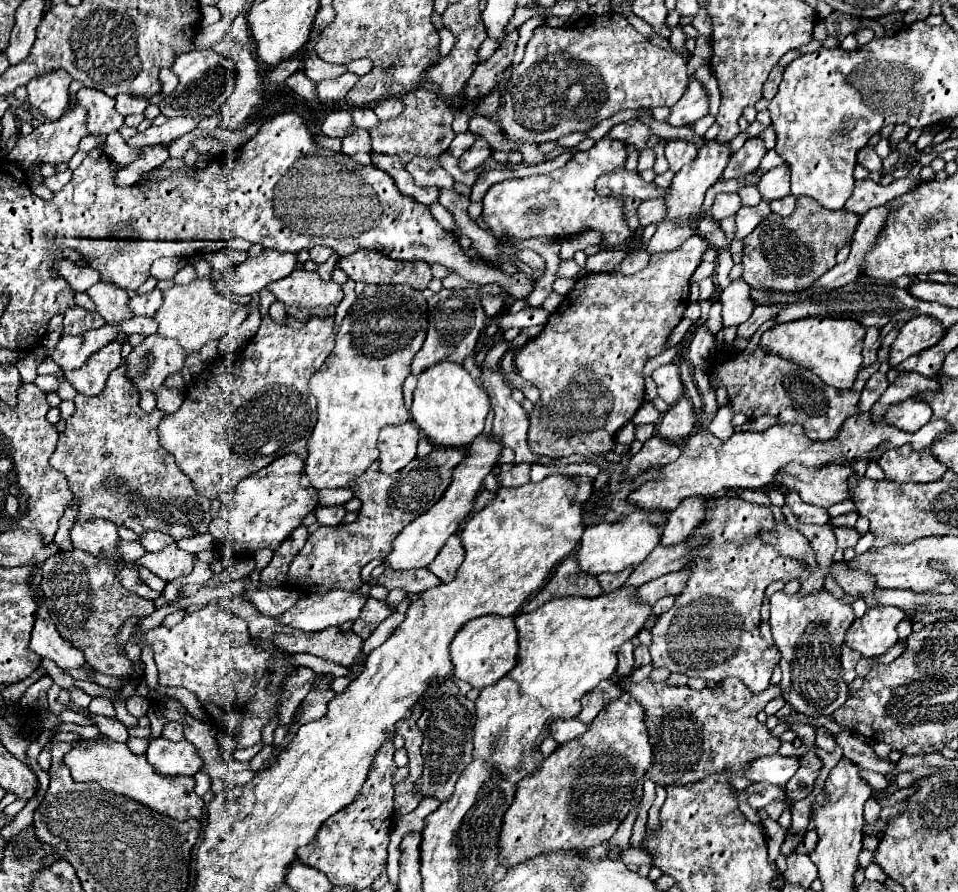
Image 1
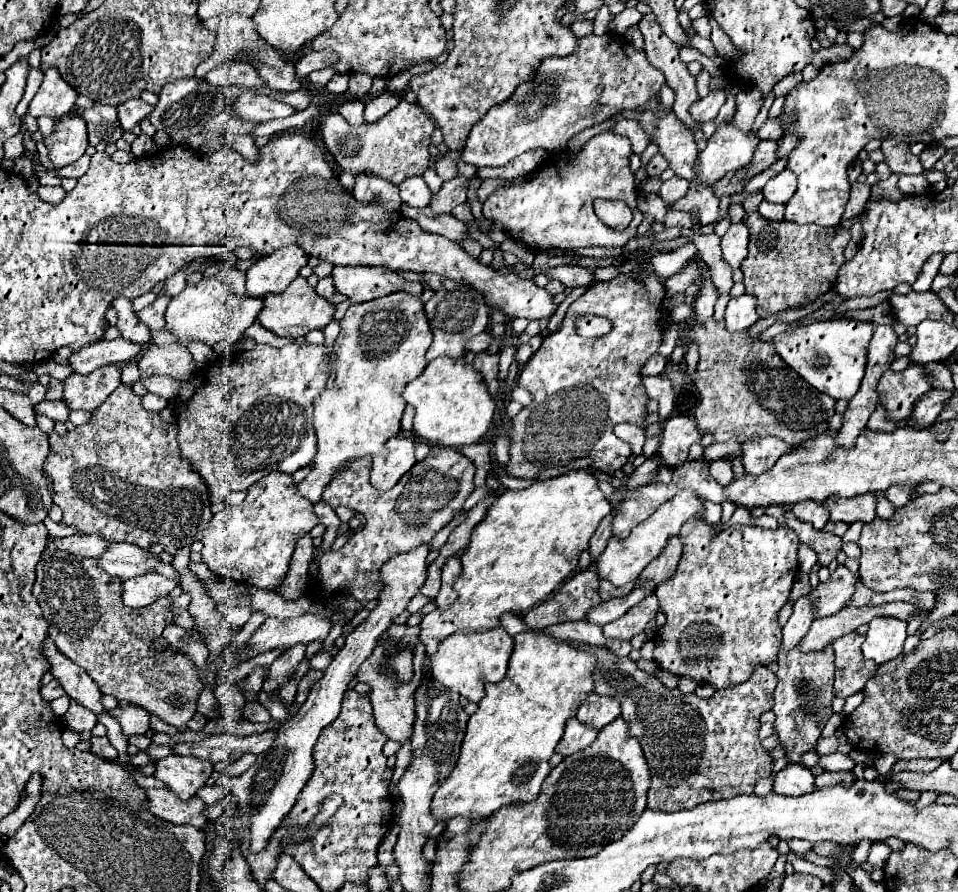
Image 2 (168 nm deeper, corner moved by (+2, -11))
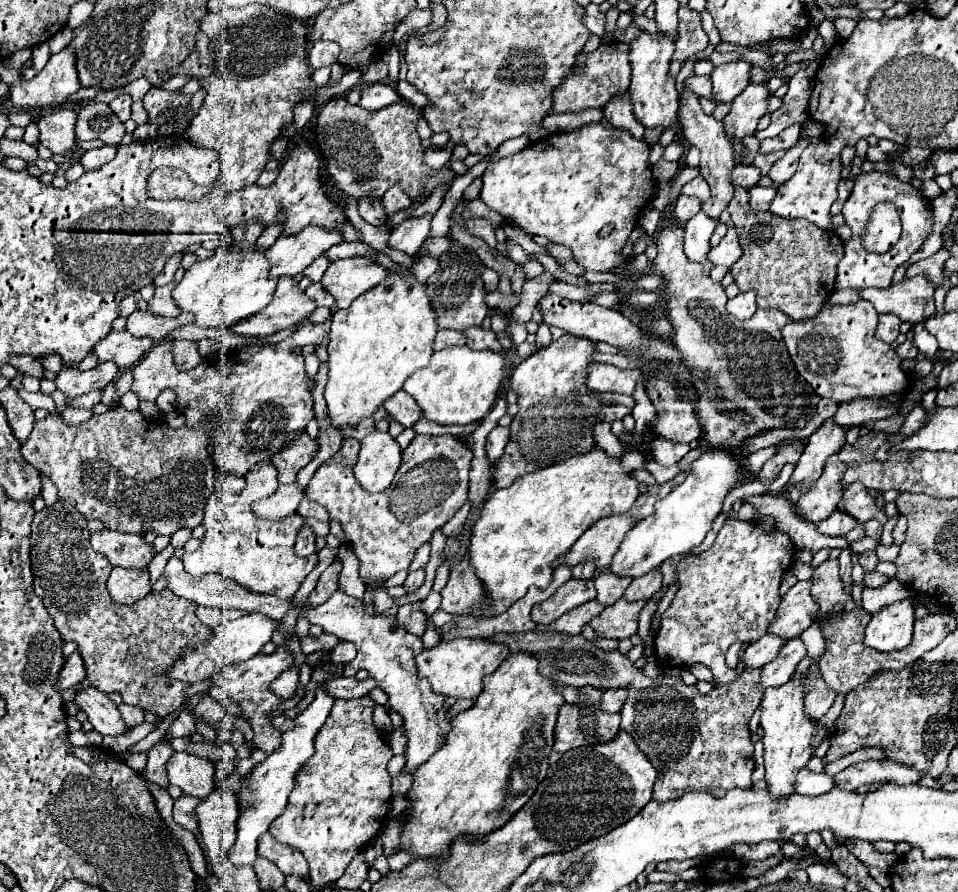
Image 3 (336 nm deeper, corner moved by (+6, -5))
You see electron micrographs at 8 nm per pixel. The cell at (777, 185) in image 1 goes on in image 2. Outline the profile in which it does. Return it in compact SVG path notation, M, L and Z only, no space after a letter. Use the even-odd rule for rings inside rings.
M785 169L767 181L767 185L763 187L763 195L771 203L787 203L793 197L795 189L797 189L797 177L795 173Z

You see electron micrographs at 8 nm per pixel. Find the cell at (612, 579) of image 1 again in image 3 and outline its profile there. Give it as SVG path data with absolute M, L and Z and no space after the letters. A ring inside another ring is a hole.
M603 569L593 581L597 589L597 601L603 605L613 605L617 599L621 599L623 591L631 583L631 579L621 579L613 575L609 569Z

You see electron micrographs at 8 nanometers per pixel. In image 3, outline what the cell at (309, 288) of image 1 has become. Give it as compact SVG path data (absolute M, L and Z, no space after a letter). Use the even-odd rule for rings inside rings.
M279 277L269 307L253 315L253 319L237 323L237 327L233 327L233 333L249 337L273 335L281 329L299 325L315 311L315 307L317 303L297 287L293 277Z

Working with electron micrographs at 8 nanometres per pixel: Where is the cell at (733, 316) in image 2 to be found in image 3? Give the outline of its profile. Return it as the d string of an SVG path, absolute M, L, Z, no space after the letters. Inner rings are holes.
M755 291L739 293L737 297L727 301L727 313L735 315L739 321L751 319L755 311L757 311L757 307L755 307Z

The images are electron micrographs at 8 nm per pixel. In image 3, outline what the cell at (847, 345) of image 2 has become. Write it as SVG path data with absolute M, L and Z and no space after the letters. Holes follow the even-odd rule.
M857 301L853 305L835 305L823 309L817 317L809 321L789 321L783 327L781 337L787 345L791 361L795 363L799 375L813 387L813 391L817 391L819 397L829 397L837 399L837 403L845 403L857 397L889 397L909 387L909 375L903 373L899 367L901 357L889 345L873 337L877 327L877 317L879 315L869 301Z

